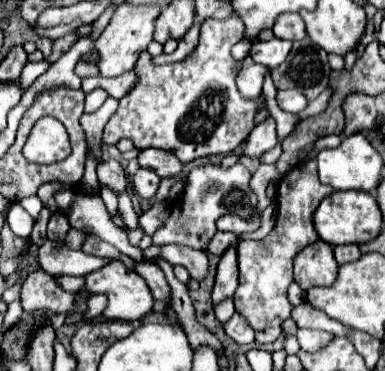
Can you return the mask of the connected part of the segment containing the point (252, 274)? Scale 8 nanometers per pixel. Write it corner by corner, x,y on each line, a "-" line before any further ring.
316,158
306,164
300,164
284,176
278,184
278,216
276,226
270,234
256,242
246,240
238,242
238,268
240,268
240,284
234,294
234,306
238,314
248,318
248,324
256,330
256,342
268,344
282,336
280,324
290,318
292,304
286,298
286,290
292,282
292,258
298,250
318,240
318,234
312,226
312,214
318,208
320,200
332,194
330,186
322,186
317,175

